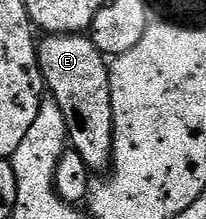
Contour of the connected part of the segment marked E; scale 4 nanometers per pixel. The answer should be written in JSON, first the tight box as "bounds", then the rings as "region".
{"bounds":[37,33,115,172],"region":[[[82,33],[46,35],[38,43],[37,49],[44,87],[57,108],[61,108],[61,116],[65,116],[70,149],[85,160],[92,172],[110,171],[115,125],[108,59],[91,43],[90,37]]]}

